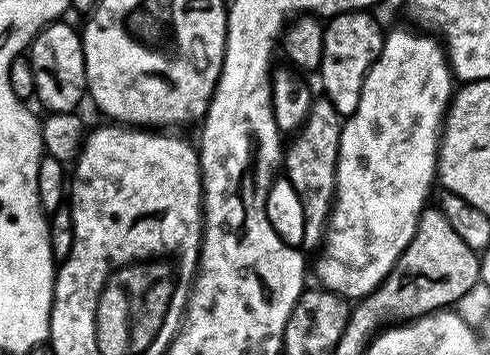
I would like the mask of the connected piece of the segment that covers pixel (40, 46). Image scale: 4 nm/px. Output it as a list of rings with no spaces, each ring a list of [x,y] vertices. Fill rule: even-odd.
[[[66,20],[54,21],[46,25],[29,46],[29,56],[33,67],[35,80],[35,97],[44,105],[44,110],[53,113],[73,113],[80,107],[79,100],[87,93],[87,72],[85,71],[85,55],[83,54],[83,39],[78,28],[66,25]]]

